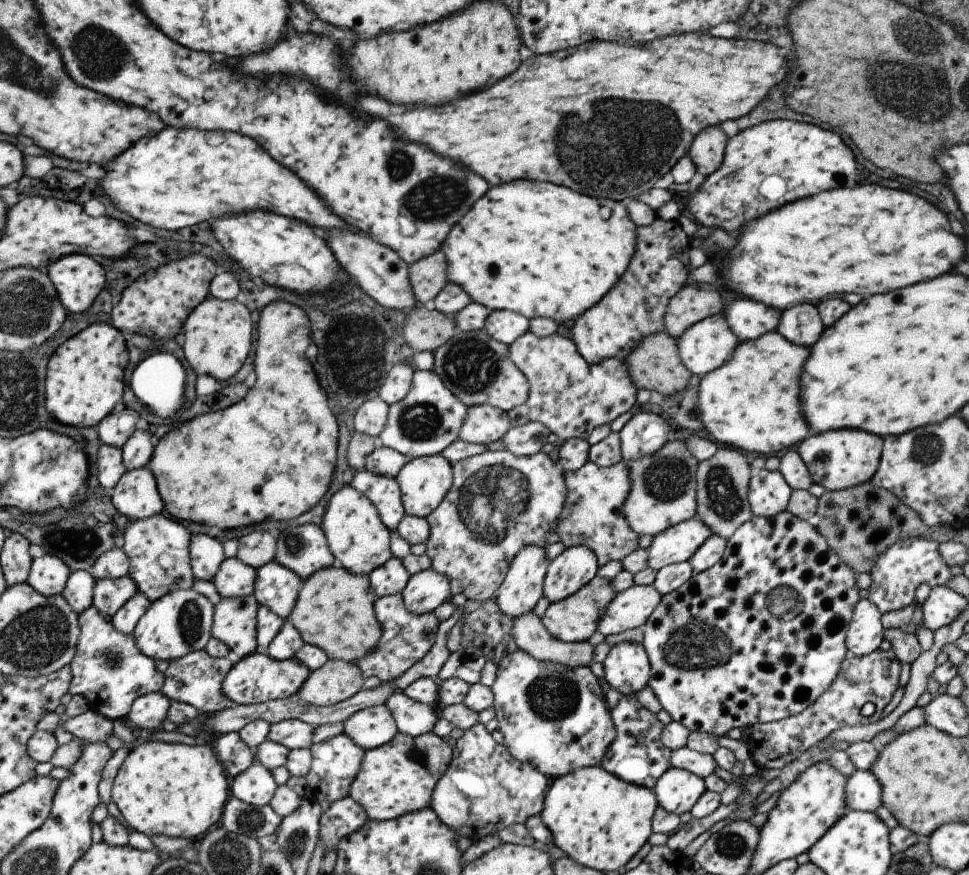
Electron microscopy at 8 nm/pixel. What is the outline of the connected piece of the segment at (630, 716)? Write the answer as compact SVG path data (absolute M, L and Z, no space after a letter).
M597 678L597 684L599 684L599 688L603 692L603 698L607 702L608 717L613 724L613 730L615 730L615 738L607 746L605 754L601 756L599 766L619 780L652 790L659 776L667 768L670 768L669 754L671 754L671 750L665 748L659 738L659 734L663 730L663 724L659 723L659 720L655 717L656 714L645 710L637 702L635 695L620 694L609 684L606 684L604 678Z

